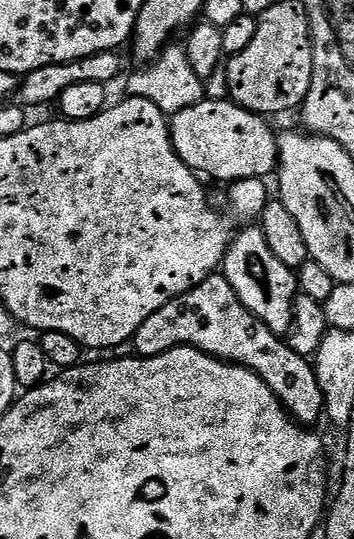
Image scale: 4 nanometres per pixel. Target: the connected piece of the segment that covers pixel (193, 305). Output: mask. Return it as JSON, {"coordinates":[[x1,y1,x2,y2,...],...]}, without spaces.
{"coordinates":[[223,273,211,274,190,292,177,298,171,298,166,305,158,308,158,312,154,312,154,316,150,316,150,320,146,320,142,324,142,328,138,328,134,339,135,346,135,353,145,358,158,356,162,352,172,350,175,346,193,346,196,350,220,358,223,362,234,362,237,366,244,366,255,372,271,388,274,396,280,398,280,403,284,405,285,410,301,426,315,427,317,425,315,422,319,418,325,417,324,397,322,388,318,384,315,365,309,359,298,356,298,352,294,352,281,335,270,332,270,328,266,324,262,324,262,320,258,320,258,316,254,316,254,312,250,312,250,308,246,308,246,304,242,304,242,300,238,300,238,292,234,292,234,288,230,288]]}

